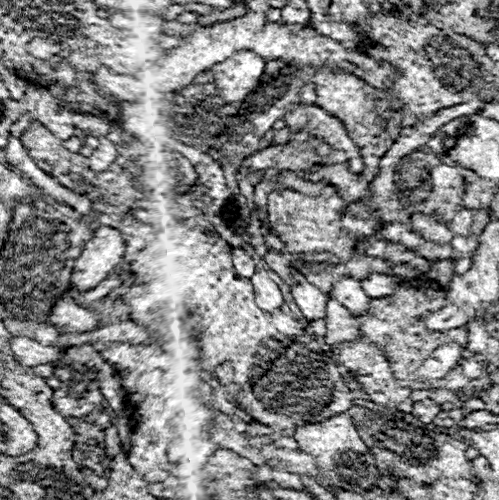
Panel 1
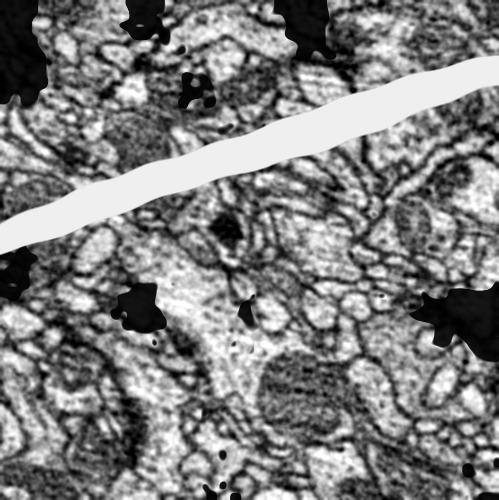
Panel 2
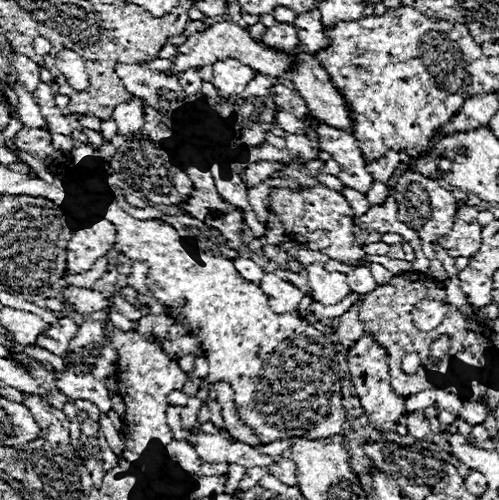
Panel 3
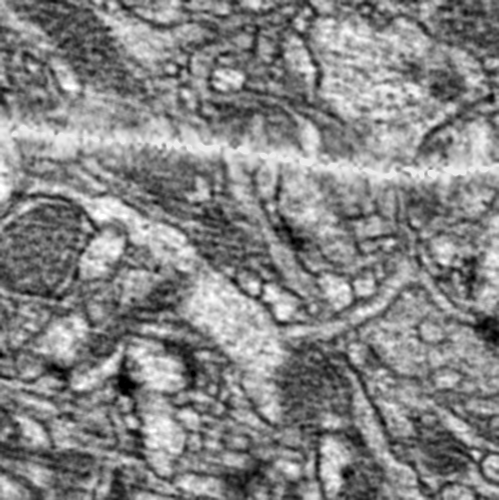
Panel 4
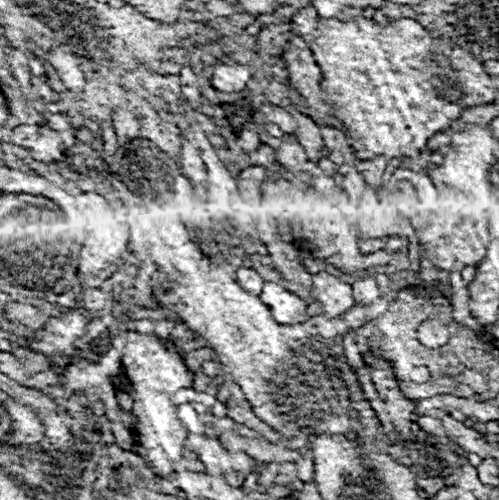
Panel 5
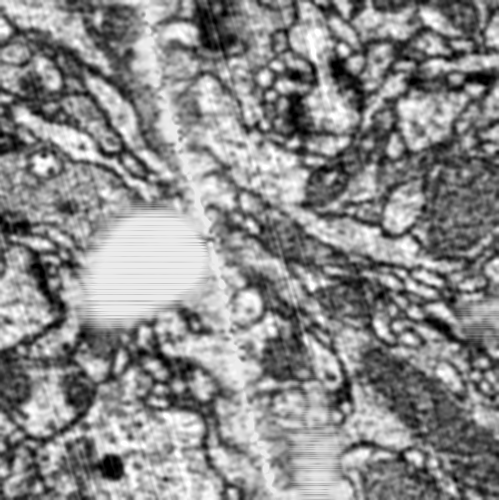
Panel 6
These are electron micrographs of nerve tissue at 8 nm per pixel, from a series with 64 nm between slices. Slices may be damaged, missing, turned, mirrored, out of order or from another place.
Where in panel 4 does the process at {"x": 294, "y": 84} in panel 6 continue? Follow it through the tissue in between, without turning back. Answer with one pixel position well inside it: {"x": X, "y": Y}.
{"x": 200, "y": 400}

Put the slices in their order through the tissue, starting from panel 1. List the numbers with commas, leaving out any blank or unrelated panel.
1, 2, 3, 5, 4, 6

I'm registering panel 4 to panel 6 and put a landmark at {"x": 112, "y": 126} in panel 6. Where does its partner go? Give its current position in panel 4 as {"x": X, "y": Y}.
{"x": 374, "y": 406}

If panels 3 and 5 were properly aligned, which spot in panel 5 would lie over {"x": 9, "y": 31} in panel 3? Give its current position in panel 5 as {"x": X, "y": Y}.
{"x": 0, "y": 25}

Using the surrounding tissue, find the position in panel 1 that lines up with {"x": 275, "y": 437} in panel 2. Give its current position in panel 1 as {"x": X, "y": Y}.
{"x": 264, "y": 415}

